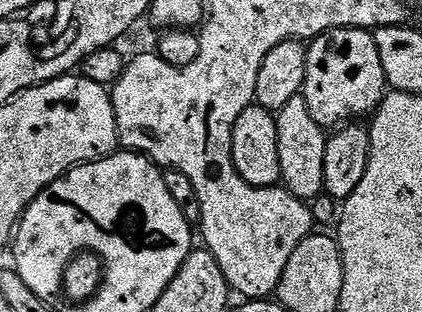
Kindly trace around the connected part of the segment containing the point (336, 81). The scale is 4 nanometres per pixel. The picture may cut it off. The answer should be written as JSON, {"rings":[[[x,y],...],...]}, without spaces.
{"rings":[[[336,27],[333,31],[325,31],[316,36],[306,52],[306,80],[301,94],[306,99],[308,113],[312,113],[312,121],[316,121],[324,129],[337,129],[347,123],[373,116],[382,104],[383,97],[388,94],[384,65],[380,61],[373,34],[360,27]]]}

